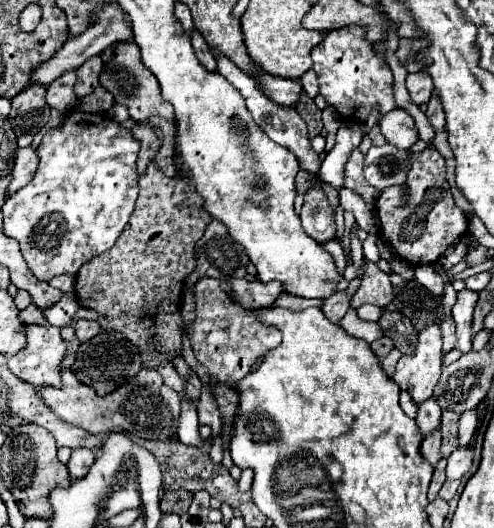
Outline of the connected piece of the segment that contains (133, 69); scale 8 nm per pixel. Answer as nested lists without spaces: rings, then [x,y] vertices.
[[[130,41],[130,43],[118,43],[116,45],[114,57],[108,63],[104,63],[104,71],[100,75],[100,83],[102,83],[102,87],[106,87],[114,95],[114,101],[118,105],[128,107],[128,113],[130,113],[130,117],[134,121],[148,121],[154,115],[170,119],[170,121],[176,121],[174,119],[174,107],[170,107],[170,103],[166,103],[162,99],[158,79],[154,77],[154,73],[148,67],[144,67],[136,43]]]

